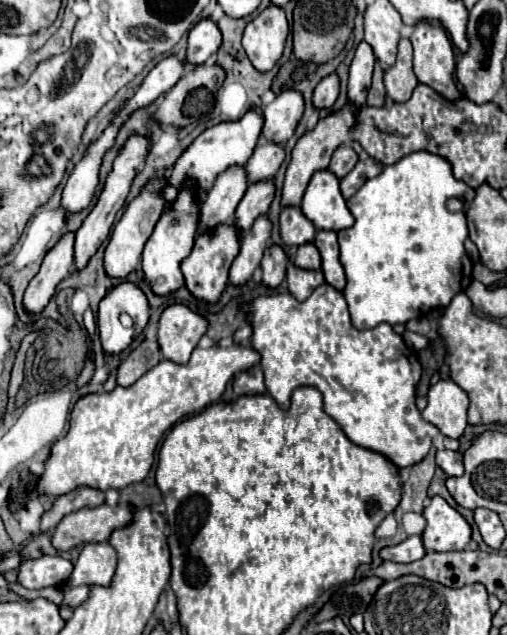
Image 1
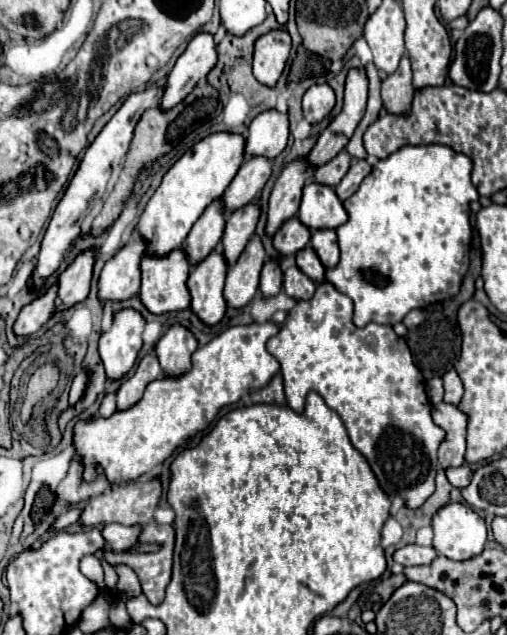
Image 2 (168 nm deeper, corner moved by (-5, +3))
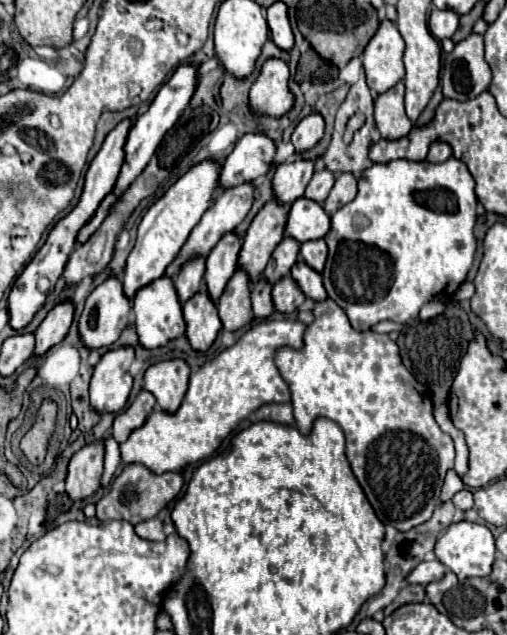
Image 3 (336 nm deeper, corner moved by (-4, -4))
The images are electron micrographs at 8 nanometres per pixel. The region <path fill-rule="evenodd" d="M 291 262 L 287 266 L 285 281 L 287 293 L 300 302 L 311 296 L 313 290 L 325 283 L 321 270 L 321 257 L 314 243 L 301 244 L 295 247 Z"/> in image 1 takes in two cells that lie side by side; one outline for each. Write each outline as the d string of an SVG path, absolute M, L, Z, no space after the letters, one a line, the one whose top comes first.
M314 243L301 244L295 247L295 251L289 257L289 260L297 268L303 268L304 270L318 271L321 269L320 252L318 252Z
M294 263L287 266L285 281L287 283L287 293L292 294L300 302L311 296L313 290L325 283L322 270L310 271L297 268Z

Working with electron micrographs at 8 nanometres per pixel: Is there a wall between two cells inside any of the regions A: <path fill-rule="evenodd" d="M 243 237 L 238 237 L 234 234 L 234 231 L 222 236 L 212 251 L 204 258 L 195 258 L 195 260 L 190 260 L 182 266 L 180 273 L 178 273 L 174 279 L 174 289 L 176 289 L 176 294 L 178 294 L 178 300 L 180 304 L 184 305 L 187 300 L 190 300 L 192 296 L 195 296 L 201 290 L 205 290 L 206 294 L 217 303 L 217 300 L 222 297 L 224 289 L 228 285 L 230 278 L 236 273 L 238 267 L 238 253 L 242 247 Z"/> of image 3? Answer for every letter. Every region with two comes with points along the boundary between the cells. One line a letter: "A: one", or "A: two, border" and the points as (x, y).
A: two, border (205, 259), (202, 279), (203, 289)

